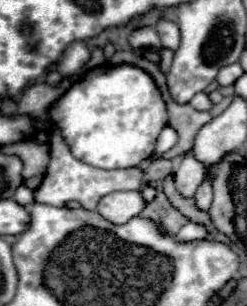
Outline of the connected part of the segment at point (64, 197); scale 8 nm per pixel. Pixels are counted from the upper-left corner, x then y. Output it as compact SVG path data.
M54 129L50 133L50 163L48 163L48 171L42 179L42 183L38 185L38 189L34 191L34 201L36 203L46 203L46 205L56 205L62 207L66 201L78 201L84 209L96 209L98 201L114 191L126 191L126 189L140 189L144 183L144 171L140 167L126 167L126 169L114 169L114 171L106 171L106 169L98 169L92 167L88 163L82 163L80 159L76 159L66 141L62 139L62 135L58 133L58 129Z

